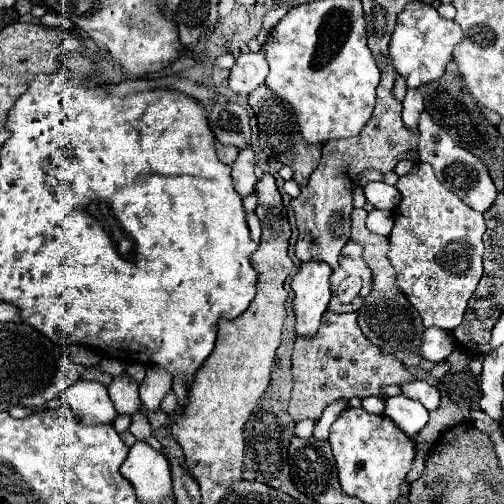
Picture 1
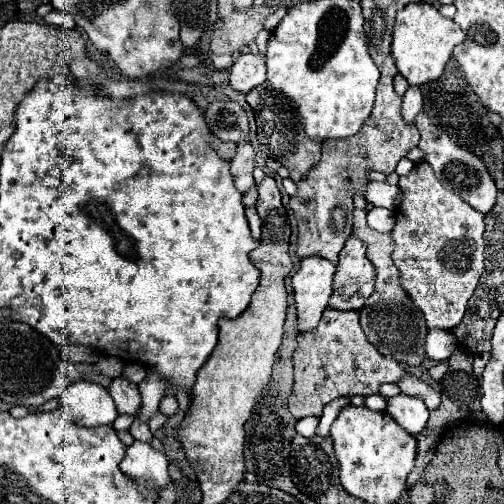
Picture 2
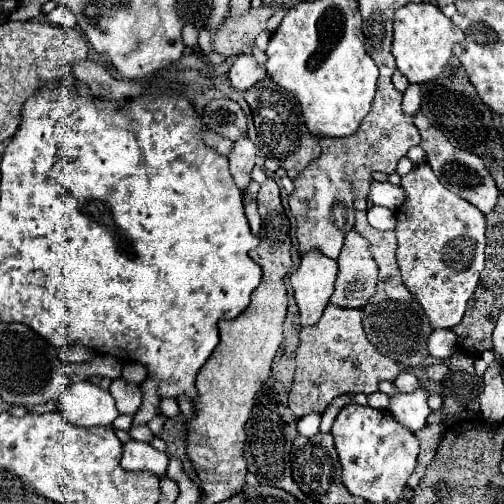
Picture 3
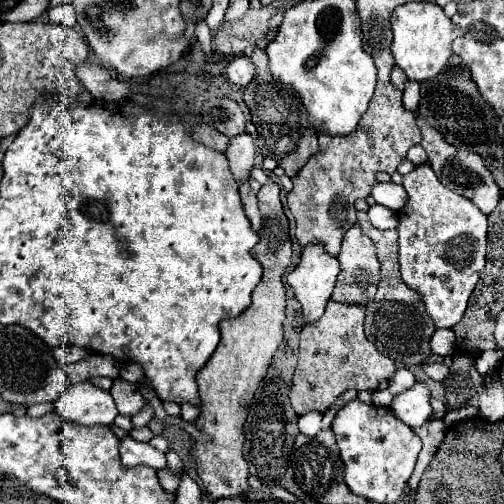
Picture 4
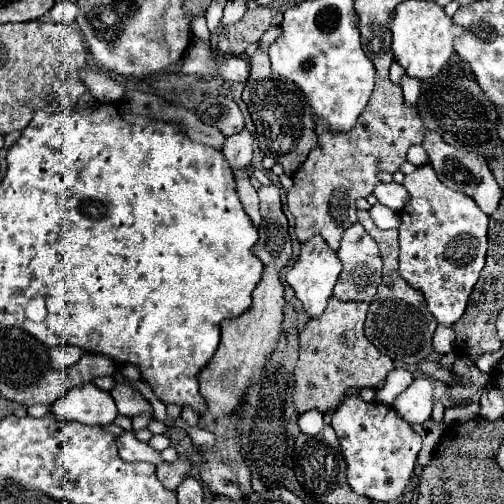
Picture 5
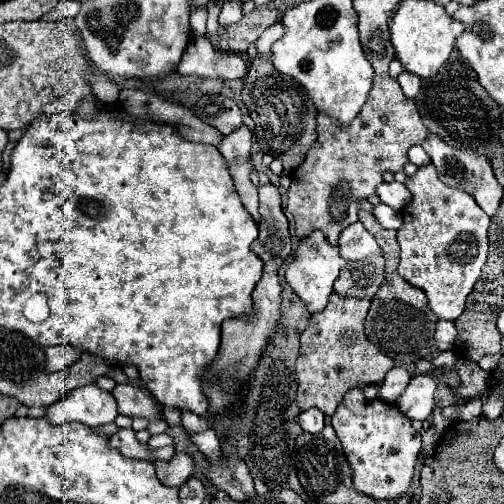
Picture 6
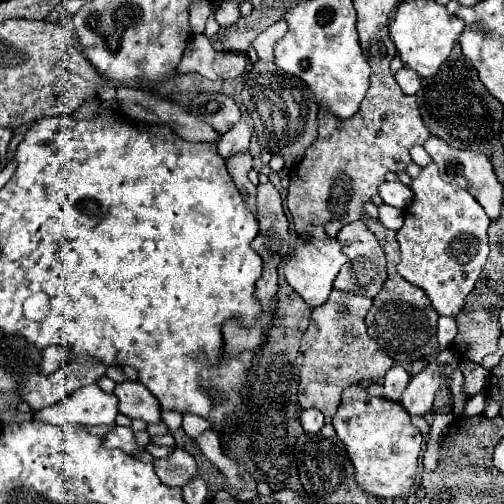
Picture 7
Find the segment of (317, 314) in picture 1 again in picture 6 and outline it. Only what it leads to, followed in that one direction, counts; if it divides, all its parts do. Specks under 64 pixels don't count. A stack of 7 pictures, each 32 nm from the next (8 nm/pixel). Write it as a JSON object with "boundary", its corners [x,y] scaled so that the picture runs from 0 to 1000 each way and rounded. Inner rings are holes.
{"boundary":[[[623,456],[615,468],[591,480],[587,504],[567,528],[567,560],[603,595],[611,619],[631,619],[635,611],[643,611],[643,603],[651,603],[651,587],[659,583],[659,563],[671,552],[679,528],[683,528],[683,512],[675,508],[671,488],[655,484],[635,456]]]}

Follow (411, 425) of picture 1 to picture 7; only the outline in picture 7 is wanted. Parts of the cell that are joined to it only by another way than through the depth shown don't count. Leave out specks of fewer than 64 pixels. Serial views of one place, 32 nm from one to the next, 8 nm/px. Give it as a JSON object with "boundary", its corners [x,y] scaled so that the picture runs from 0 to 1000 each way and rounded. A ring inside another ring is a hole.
{"boundary":[[[853,718],[833,742],[825,742],[810,770],[798,782],[798,806],[806,810],[806,817],[821,821],[821,825],[841,825],[849,821],[849,813],[857,813],[857,794],[865,774],[877,762],[877,738],[873,726]]]}

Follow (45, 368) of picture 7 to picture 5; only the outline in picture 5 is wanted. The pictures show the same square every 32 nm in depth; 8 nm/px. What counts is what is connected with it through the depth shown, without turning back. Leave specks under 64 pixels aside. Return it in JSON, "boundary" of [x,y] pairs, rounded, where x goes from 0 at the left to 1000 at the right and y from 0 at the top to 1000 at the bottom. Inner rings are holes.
{"boundary":[[[141,685],[107,687],[95,694],[95,702],[103,710],[103,730],[123,734],[123,730],[135,730],[135,726],[151,722],[163,706],[163,694]]]}

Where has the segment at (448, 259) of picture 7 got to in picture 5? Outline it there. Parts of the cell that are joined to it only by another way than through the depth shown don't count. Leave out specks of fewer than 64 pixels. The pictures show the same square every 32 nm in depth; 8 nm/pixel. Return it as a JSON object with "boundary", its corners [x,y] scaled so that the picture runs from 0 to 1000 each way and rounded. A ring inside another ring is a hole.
{"boundary":[[[853,325],[825,333],[825,341],[806,345],[802,353],[802,373],[813,381],[813,401],[794,417],[798,448],[790,452],[794,468],[794,548],[825,575],[833,575],[845,591],[849,615],[861,623],[869,643],[901,643],[925,611],[925,595],[948,560],[952,536],[960,532],[964,516],[964,496],[968,496],[968,429],[944,409],[944,401],[933,389],[921,389],[909,377],[893,377],[881,369],[861,333]]]}

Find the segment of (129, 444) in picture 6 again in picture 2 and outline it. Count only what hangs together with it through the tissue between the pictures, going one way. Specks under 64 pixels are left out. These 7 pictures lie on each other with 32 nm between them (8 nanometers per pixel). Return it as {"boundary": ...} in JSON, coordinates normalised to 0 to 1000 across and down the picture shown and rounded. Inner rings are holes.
{"boundary":[[[266,873],[258,885],[250,885],[250,905],[238,929],[246,940],[270,948],[286,976],[294,976],[290,960],[306,960],[306,972],[317,976],[317,968],[337,956],[329,901],[306,893],[294,877]]]}

